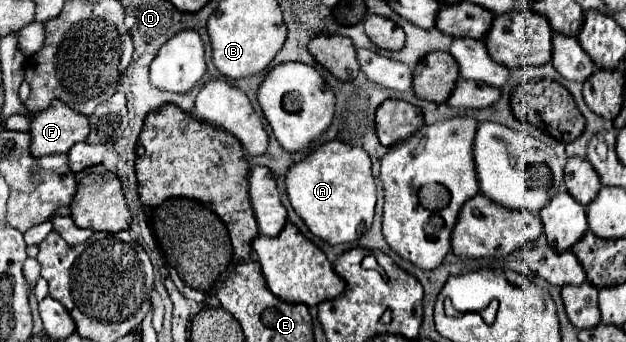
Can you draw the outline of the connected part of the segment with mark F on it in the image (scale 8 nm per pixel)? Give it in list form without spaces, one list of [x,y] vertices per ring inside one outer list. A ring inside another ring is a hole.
[[[51,102],[45,112],[31,116],[31,154],[67,154],[77,142],[89,136],[89,118],[71,110],[63,102]]]

